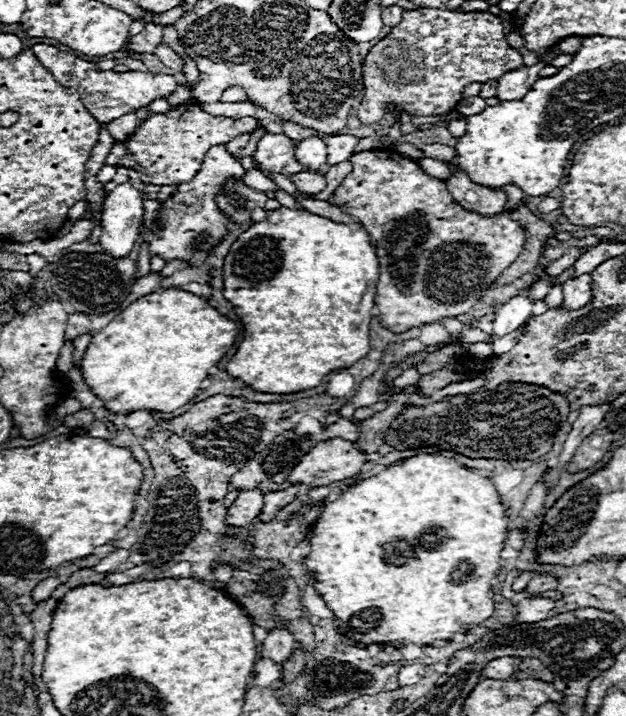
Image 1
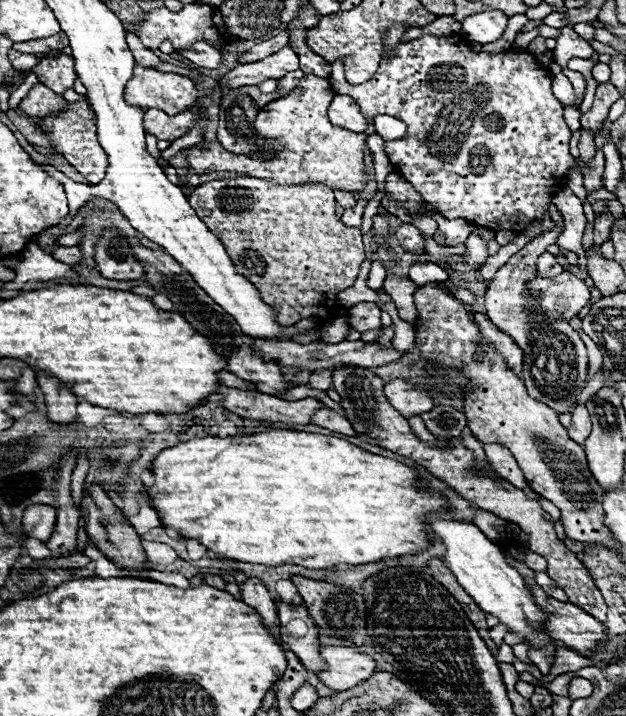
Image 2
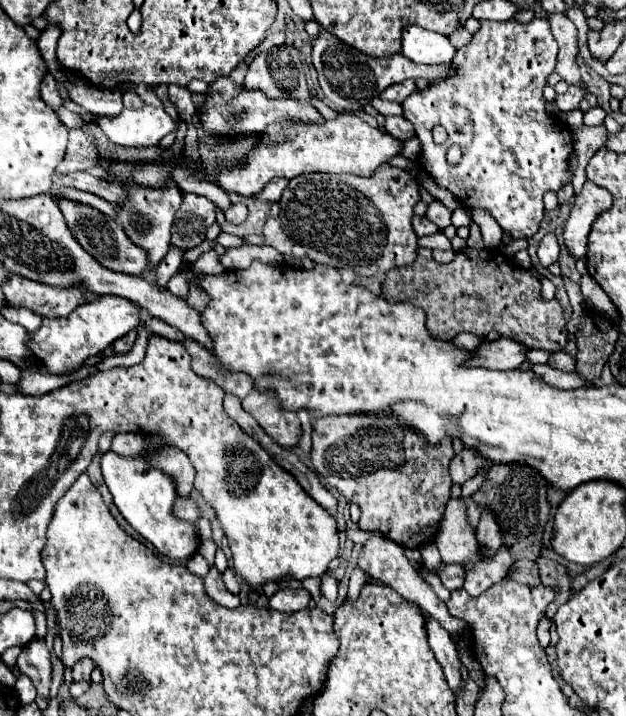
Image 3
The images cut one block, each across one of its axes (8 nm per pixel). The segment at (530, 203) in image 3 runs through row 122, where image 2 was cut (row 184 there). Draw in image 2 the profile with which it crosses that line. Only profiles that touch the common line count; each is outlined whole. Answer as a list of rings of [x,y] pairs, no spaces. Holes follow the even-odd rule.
[[[392,26],[386,36],[384,36],[384,58],[380,62],[380,68],[378,72],[374,74],[374,78],[370,78],[368,82],[364,84],[358,84],[358,86],[352,86],[346,82],[344,78],[344,66],[342,62],[334,62],[332,64],[332,76],[330,76],[330,84],[334,88],[336,94],[346,94],[346,96],[352,96],[360,108],[362,108],[362,114],[366,116],[366,120],[374,120],[376,114],[390,114],[398,120],[402,120],[406,124],[406,136],[400,138],[400,140],[392,140],[392,142],[386,142],[386,154],[390,158],[390,162],[402,172],[402,176],[416,188],[416,192],[430,204],[438,206],[442,210],[442,214],[446,218],[464,218],[468,222],[474,222],[476,226],[486,226],[486,228],[494,228],[494,230],[514,230],[514,232],[522,232],[526,230],[532,222],[536,220],[542,220],[544,214],[548,212],[550,208],[550,202],[552,202],[552,196],[554,196],[554,190],[560,186],[562,178],[570,172],[570,168],[574,166],[574,158],[568,150],[568,142],[570,142],[570,128],[566,126],[564,122],[564,108],[562,104],[554,98],[552,94],[552,74],[544,68],[540,68],[538,60],[534,54],[530,52],[500,52],[500,54],[488,54],[488,52],[470,52],[470,46],[468,42],[464,40],[464,36],[460,34],[454,34],[454,36],[432,36],[432,34],[424,34],[416,40],[410,40],[410,42],[400,42],[400,38],[404,36],[406,32],[406,26]],[[390,48],[396,48],[396,56],[394,58],[386,58],[386,52]]]

